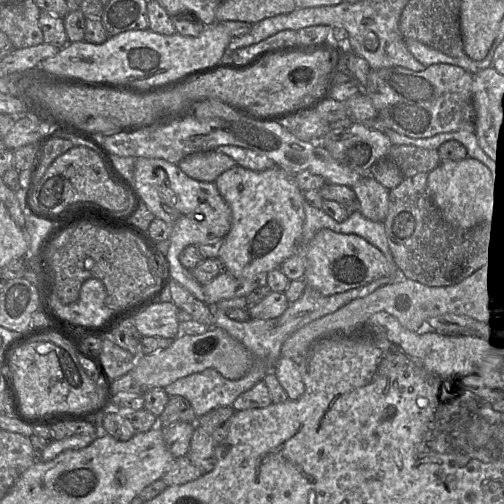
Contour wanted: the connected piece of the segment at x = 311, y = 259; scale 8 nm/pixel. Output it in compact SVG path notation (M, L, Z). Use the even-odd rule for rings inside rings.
M327 228L318 230L301 252L305 259L303 279L306 285L325 296L361 287L377 278L395 275L397 271L394 261L389 261L364 238L356 234L336 233Z

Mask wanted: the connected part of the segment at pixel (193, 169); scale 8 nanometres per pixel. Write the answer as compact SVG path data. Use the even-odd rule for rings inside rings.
M216 150L197 152L180 160L178 167L192 179L214 182L224 171L237 165L229 156Z

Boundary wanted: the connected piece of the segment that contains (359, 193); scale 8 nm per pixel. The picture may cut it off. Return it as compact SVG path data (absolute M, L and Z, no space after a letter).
M362 176L352 186L359 201L359 211L372 221L383 222L389 207L389 189L372 176Z

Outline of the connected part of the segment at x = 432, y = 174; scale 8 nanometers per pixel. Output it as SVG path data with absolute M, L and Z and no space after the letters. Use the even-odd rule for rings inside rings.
M469 156L460 161L442 160L438 167L428 173L427 189L443 219L455 228L469 229L489 222L503 210L502 191L493 174L487 166Z

